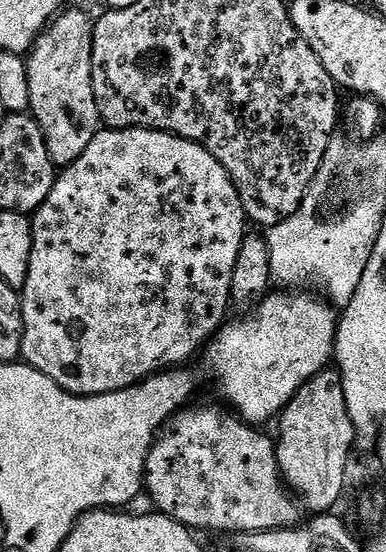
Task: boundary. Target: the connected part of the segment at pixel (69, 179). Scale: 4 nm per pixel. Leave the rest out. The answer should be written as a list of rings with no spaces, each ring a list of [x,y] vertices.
[[[150,127],[100,129],[96,133],[96,137],[92,137],[92,142],[88,144],[88,149],[84,149],[84,153],[80,153],[80,157],[76,157],[76,161],[72,161],[67,167],[61,168],[60,174],[55,178],[52,185],[52,193],[48,193],[44,205],[40,205],[37,211],[33,212],[32,222],[34,225],[32,229],[32,261],[28,265],[28,281],[20,288],[22,316],[24,317],[24,337],[22,338],[20,359],[21,362],[34,367],[40,373],[44,373],[44,377],[52,377],[52,381],[56,381],[56,385],[60,385],[71,395],[103,395],[104,393],[112,393],[120,389],[128,389],[132,385],[142,382],[150,375],[157,375],[160,371],[189,364],[189,359],[197,351],[199,354],[206,344],[217,335],[218,328],[227,322],[228,314],[226,315],[226,310],[231,310],[232,307],[230,302],[232,269],[236,269],[236,257],[240,257],[240,245],[248,234],[248,220],[244,209],[240,205],[240,197],[236,193],[236,185],[232,181],[232,177],[228,177],[224,165],[220,165],[220,161],[216,161],[216,157],[212,157],[212,153],[208,153],[208,149],[204,149],[199,143],[193,143],[184,137],[173,135],[171,131],[153,131]]]

